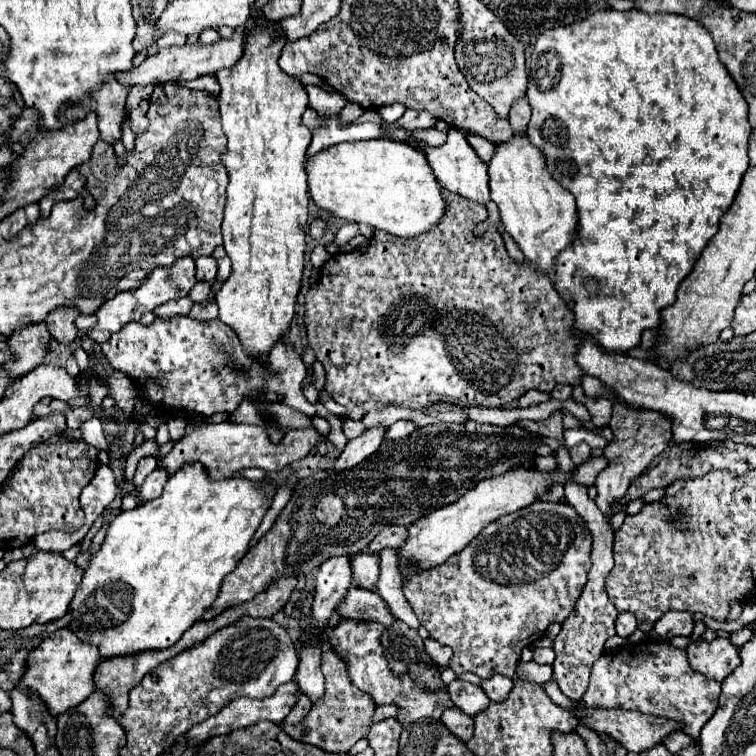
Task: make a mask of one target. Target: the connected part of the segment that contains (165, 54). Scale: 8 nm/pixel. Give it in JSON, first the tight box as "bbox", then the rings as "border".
{"bbox":[118,27,246,85],"border":[[[246,27],[236,29],[234,35],[230,39],[220,39],[214,45],[184,45],[184,47],[164,47],[154,51],[152,55],[148,55],[144,59],[142,65],[118,73],[118,83],[122,85],[158,85],[158,83],[168,83],[168,81],[190,81],[202,75],[214,75],[218,69],[224,67],[232,67],[240,55],[242,55],[242,45],[244,45],[244,37],[246,37]]]}

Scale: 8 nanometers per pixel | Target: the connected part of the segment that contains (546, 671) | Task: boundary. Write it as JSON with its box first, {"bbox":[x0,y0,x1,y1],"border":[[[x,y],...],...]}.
{"bbox":[516,661,552,685],"border":[[[534,661],[520,663],[516,669],[516,675],[524,681],[532,681],[532,683],[540,685],[552,677],[552,665],[538,665]]]}

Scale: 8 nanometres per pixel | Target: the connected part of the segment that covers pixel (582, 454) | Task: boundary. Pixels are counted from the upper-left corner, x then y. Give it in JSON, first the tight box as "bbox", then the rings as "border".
{"bbox":[569,442,592,466],"border":[[[581,442],[571,447],[569,449],[569,454],[573,463],[578,466],[591,455],[591,451],[592,449],[585,442]]]}

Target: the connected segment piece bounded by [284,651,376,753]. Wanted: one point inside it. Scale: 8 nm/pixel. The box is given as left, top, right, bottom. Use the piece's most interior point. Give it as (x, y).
(343, 716)

